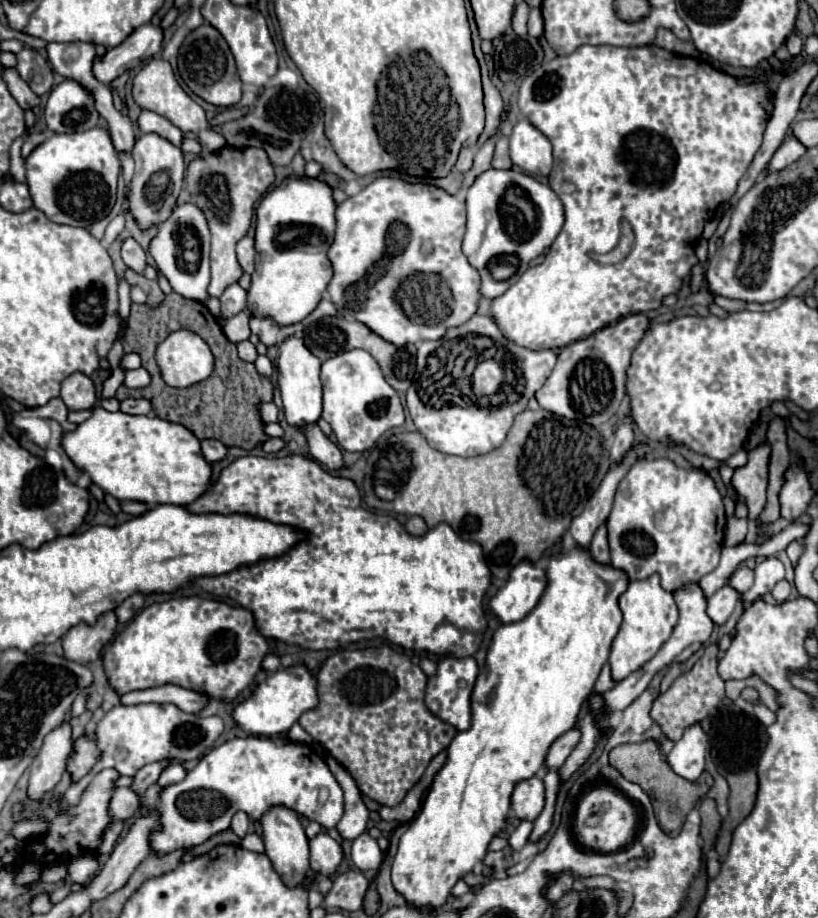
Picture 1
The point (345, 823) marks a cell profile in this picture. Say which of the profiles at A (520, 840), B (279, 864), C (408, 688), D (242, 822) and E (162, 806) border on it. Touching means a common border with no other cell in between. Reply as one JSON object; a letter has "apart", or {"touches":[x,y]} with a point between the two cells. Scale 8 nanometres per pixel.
{"A":"apart","B":"apart","C":{"touches":[347,772]},"D":"apart","E":{"touches":[340,787]}}

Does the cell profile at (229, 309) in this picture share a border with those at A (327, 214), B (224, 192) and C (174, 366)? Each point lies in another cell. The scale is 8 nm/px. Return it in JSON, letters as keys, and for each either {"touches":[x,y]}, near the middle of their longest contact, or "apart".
{"A":{"touches":[246,300]},"B":{"touches":[226,288]},"C":"apart"}

